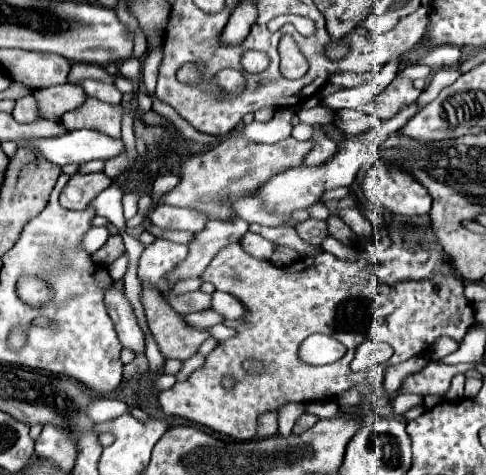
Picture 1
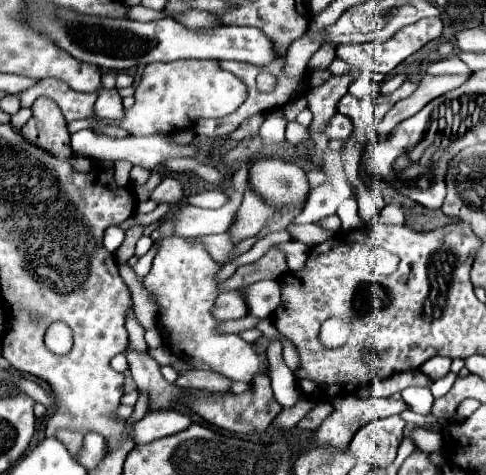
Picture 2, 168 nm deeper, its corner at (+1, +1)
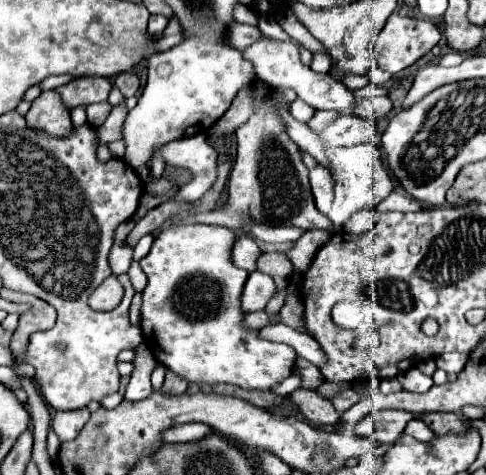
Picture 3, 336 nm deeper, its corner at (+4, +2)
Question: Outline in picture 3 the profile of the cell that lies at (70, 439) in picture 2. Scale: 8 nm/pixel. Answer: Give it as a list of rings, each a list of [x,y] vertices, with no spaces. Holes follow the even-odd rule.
[[[88,407],[74,411],[58,411],[52,419],[52,429],[60,437],[60,441],[72,441],[74,437],[78,437],[80,429],[86,425],[88,419],[90,419]]]

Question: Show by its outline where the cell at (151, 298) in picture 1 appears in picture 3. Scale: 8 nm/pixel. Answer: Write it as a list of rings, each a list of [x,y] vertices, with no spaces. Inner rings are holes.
[[[266,311],[246,313],[246,317],[244,317],[244,325],[252,327],[252,329],[262,329],[262,327],[266,327],[270,323],[274,323],[274,317],[270,317]]]

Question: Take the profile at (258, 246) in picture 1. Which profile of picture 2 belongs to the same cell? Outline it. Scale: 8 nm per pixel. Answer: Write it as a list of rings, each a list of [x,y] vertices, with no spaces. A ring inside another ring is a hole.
[[[283,242],[283,244],[275,244],[277,250],[285,252],[288,270],[295,272],[295,270],[301,270],[301,266],[305,264],[305,258],[307,258],[307,252],[309,248],[301,242]]]

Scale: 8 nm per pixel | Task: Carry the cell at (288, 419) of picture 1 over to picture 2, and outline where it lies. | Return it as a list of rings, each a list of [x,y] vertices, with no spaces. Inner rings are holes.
[[[273,340],[267,350],[267,360],[269,360],[269,376],[271,376],[271,386],[275,400],[283,408],[291,408],[299,402],[301,390],[293,378],[293,372],[287,368],[281,356],[281,342]]]

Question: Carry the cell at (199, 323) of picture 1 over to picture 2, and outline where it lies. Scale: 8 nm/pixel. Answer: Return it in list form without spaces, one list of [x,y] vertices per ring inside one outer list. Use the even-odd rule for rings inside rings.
[[[231,290],[231,292],[223,292],[217,296],[213,308],[211,308],[213,318],[217,320],[237,320],[243,318],[247,314],[245,302],[239,294],[239,290]]]

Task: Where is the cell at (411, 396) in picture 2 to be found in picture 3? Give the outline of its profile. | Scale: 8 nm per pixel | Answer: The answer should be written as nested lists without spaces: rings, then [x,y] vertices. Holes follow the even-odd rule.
[[[416,367],[414,369],[408,369],[406,373],[400,373],[398,377],[396,377],[400,383],[402,383],[402,389],[406,389],[406,391],[418,391],[418,393],[426,393],[426,389],[430,389],[432,387],[432,377],[428,377],[428,375],[424,375],[422,371],[418,371]]]

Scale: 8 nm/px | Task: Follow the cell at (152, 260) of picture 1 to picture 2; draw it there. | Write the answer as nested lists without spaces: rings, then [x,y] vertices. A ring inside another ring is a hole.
[[[169,236],[159,242],[157,256],[153,260],[153,266],[149,274],[143,278],[143,284],[149,292],[157,296],[159,304],[159,324],[165,330],[167,336],[167,346],[179,356],[195,356],[207,362],[215,372],[231,378],[231,380],[241,380],[241,382],[251,382],[251,378],[267,368],[265,356],[255,354],[253,346],[243,342],[239,336],[233,334],[217,334],[217,320],[211,316],[211,306],[217,298],[217,286],[215,282],[215,272],[221,266],[205,252],[201,244],[193,244],[187,238],[179,236]],[[175,344],[181,344],[185,348],[183,354],[181,350],[175,348]]]

